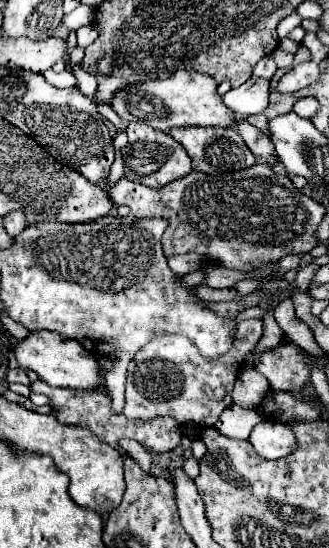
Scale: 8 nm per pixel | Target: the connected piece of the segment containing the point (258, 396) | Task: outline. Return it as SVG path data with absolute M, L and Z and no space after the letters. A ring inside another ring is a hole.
M242 368L234 382L234 392L232 392L234 404L242 408L254 408L258 406L258 402L262 402L268 388L270 388L268 380L258 370Z

